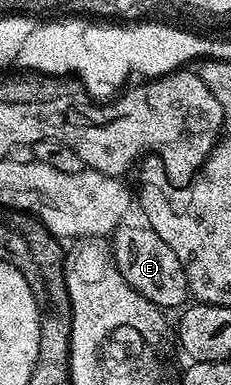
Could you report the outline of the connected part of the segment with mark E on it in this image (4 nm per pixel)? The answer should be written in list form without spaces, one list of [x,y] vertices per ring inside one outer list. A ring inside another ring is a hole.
[[[148,225],[142,227],[119,226],[112,235],[112,254],[116,269],[148,301],[152,301],[156,306],[169,309],[169,307],[178,307],[182,309],[187,306],[191,298],[188,289],[188,281],[184,269],[180,265],[180,257],[172,253],[172,249]]]

